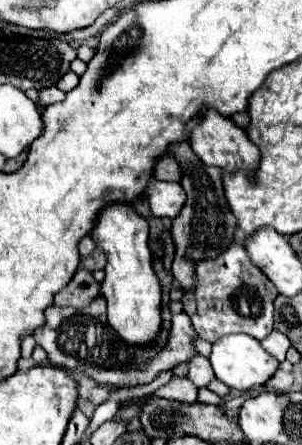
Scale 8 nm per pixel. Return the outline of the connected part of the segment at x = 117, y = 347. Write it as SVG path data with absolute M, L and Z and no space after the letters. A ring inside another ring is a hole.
M96 297L90 305L86 307L48 307L46 309L46 325L38 327L34 331L36 343L48 353L48 359L64 367L72 373L82 373L90 379L94 379L100 385L112 385L114 389L128 389L136 385L146 385L154 381L162 371L170 371L176 365L184 363L186 359L194 357L194 341L196 331L192 329L190 317L186 313L172 315L172 327L168 333L168 343L166 347L156 353L152 361L146 361L140 365L132 363L132 357L128 353L128 343L122 343L120 335L110 327L108 317L106 317L106 299Z

